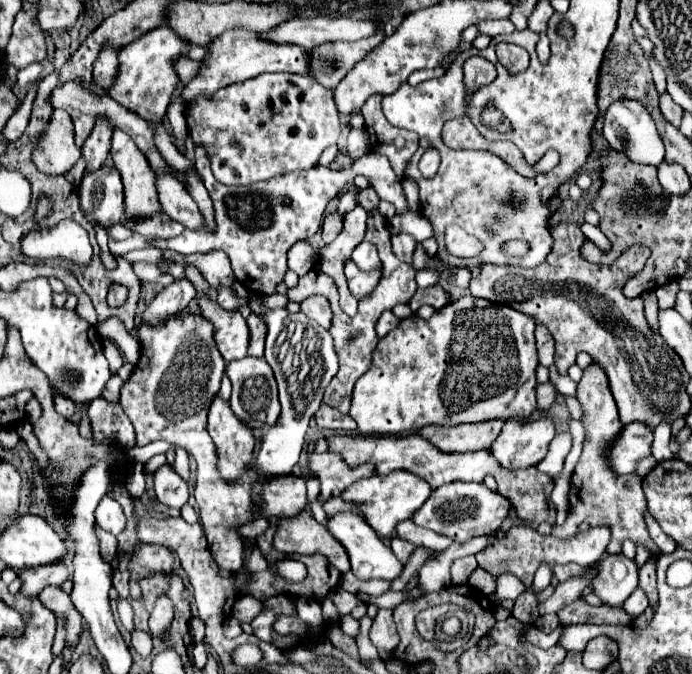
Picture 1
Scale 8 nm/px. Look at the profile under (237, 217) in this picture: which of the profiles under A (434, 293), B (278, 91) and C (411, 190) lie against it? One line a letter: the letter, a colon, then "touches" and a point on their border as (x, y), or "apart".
A: apart
B: touches (248, 184)
C: touches (404, 195)

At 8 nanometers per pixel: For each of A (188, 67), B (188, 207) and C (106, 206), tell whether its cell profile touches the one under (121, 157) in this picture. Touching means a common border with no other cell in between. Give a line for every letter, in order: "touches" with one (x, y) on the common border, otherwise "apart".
A: apart
B: touches (157, 191)
C: touches (122, 184)

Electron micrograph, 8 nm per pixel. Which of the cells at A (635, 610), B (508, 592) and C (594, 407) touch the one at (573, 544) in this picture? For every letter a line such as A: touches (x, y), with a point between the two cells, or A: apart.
A: apart
B: touches (515, 576)
C: touches (610, 533)

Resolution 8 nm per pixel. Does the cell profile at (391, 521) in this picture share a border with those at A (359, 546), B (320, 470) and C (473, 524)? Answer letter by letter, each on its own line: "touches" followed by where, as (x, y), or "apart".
A: touches (369, 525)
B: touches (354, 482)
C: touches (422, 504)

